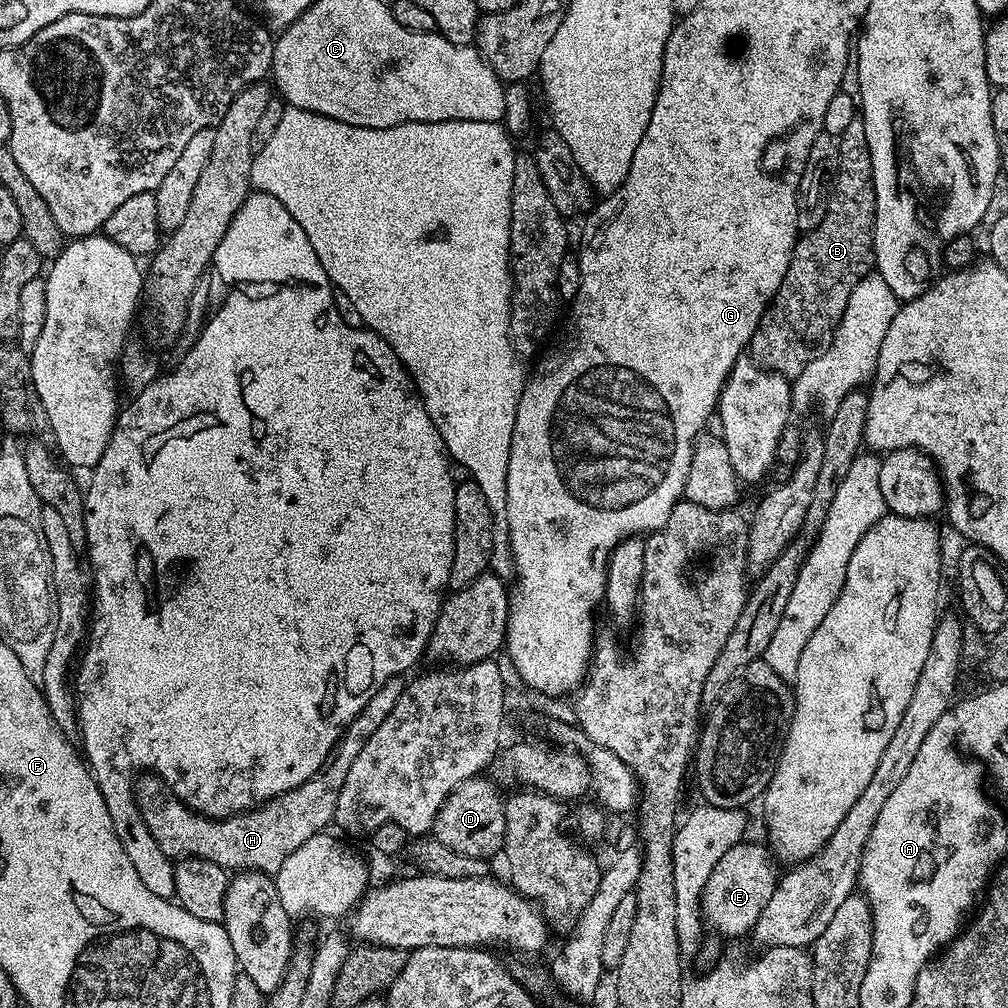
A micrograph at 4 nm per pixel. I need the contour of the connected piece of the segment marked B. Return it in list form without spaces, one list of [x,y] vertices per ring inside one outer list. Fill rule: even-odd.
[[[856,118],[850,122],[844,133],[838,137],[840,145],[840,168],[836,179],[828,193],[828,209],[824,211],[822,222],[814,230],[803,233],[797,239],[796,249],[792,251],[790,266],[786,270],[786,278],[782,278],[782,286],[776,291],[776,297],[764,309],[764,317],[752,335],[750,355],[756,363],[789,378],[795,378],[814,358],[818,358],[829,346],[840,325],[842,314],[846,310],[846,302],[850,302],[850,294],[854,286],[863,276],[873,271],[876,259],[872,245],[874,230],[874,186],[872,185],[872,167],[870,166],[870,150],[866,142],[866,130],[863,119]]]

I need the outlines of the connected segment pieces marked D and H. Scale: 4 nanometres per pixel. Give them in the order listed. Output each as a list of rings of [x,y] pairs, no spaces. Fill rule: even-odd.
[[[481,774],[472,776],[464,784],[458,785],[442,802],[442,810],[438,810],[436,820],[432,824],[431,835],[442,846],[450,846],[458,854],[466,854],[470,858],[488,860],[499,853],[504,846],[506,834],[505,797],[500,796],[501,789],[495,779]]]
[[[400,676],[390,678],[362,706],[362,710],[350,722],[350,726],[335,749],[334,755],[329,759],[326,767],[317,772],[312,779],[306,781],[281,796],[274,797],[259,808],[253,808],[238,816],[227,818],[209,818],[187,808],[181,800],[176,799],[168,791],[159,776],[144,774],[135,781],[136,804],[140,807],[142,818],[154,834],[154,842],[158,842],[158,850],[173,862],[185,858],[214,862],[218,866],[229,870],[251,870],[274,874],[285,862],[290,854],[302,846],[312,835],[323,833],[336,819],[338,794],[342,794],[342,782],[346,782],[346,774],[358,758],[362,746],[370,742],[370,734],[390,718],[390,710],[398,706],[398,698],[402,698],[406,687]]]

